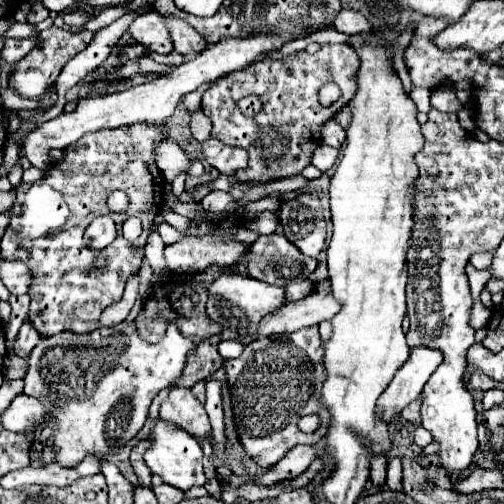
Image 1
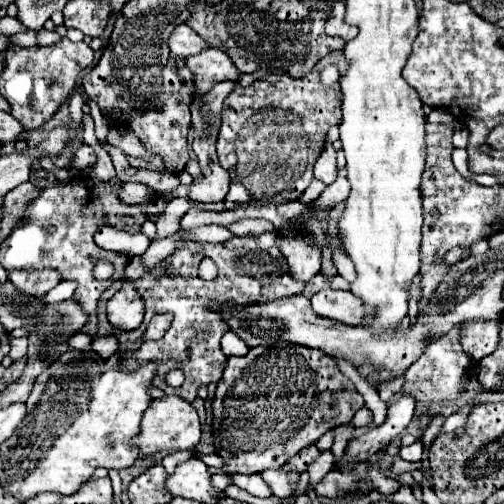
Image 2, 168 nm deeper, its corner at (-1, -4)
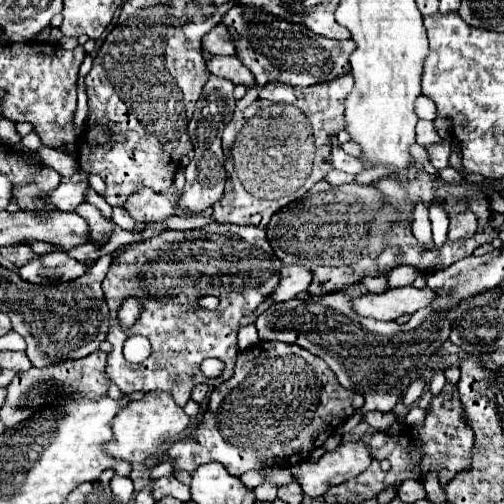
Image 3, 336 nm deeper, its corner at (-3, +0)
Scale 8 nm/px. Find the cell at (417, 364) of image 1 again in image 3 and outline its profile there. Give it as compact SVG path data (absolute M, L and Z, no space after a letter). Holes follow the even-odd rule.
M350 440L342 442L334 452L326 452L316 464L300 462L298 466L292 466L290 472L298 478L304 494L318 498L330 486L362 474L370 462L370 448L364 442Z

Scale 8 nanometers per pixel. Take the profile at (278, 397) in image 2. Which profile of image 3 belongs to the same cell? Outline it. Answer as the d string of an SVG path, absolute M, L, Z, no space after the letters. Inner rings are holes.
M262 340L262 342L254 344L254 346L250 346L248 350L240 350L240 352L238 352L238 358L236 358L236 366L234 366L234 376L232 376L230 380L226 380L222 386L218 386L218 388L212 390L210 402L208 402L208 410L206 410L206 414L204 414L200 426L196 428L196 434L192 436L194 442L186 442L188 454L184 454L184 444L182 444L182 452L176 452L174 448L170 448L160 460L174 458L174 460L176 460L176 470L188 470L188 472L192 472L194 466L200 466L200 464L206 464L206 462L212 462L212 460L214 460L214 462L224 464L224 468L226 468L228 474L232 474L232 476L240 476L240 474L244 474L244 472L248 472L248 470L262 470L262 468L290 468L290 466L294 466L294 464L298 464L298 462L306 462L306 460L310 458L312 450L320 448L332 434L336 434L338 428L340 428L358 408L362 408L362 404L364 404L364 398L362 398L360 394L350 392L350 390L346 390L344 386L340 386L336 374L326 366L326 362L322 362L322 358L310 354L306 348L296 346L296 344L266 342L266 340Z

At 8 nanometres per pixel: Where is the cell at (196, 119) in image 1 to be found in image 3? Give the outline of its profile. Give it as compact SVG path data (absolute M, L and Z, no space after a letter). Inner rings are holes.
M214 56L206 60L206 68L210 74L226 78L230 82L246 86L254 84L254 76L250 74L250 70L246 70L246 66L242 66L242 62L238 62L236 56Z

